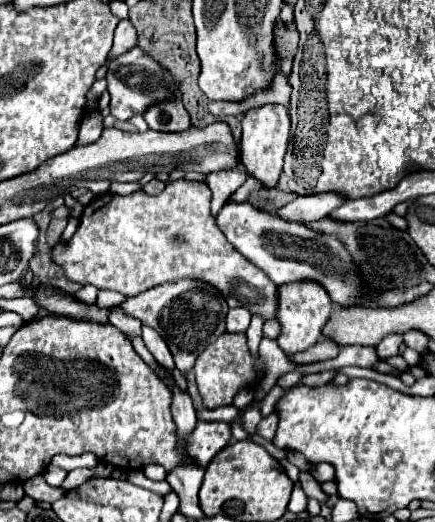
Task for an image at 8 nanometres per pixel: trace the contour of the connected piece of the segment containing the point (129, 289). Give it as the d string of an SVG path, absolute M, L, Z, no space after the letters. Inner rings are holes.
M174 180L174 182L168 182L166 188L164 188L158 196L150 196L150 194L146 194L144 190L138 190L138 192L128 194L128 196L118 196L118 194L110 194L110 192L100 194L100 196L94 196L94 200L92 200L92 202L84 208L84 212L82 212L80 226L78 226L76 234L74 234L70 240L66 240L66 242L60 238L60 240L54 244L54 248L52 248L52 262L58 264L58 266L64 270L64 276L66 276L68 280L72 280L72 282L78 282L78 284L92 284L92 286L96 286L96 288L100 288L100 290L116 290L116 292L120 292L120 294L124 294L124 296L136 296L136 294L146 292L146 290L150 290L150 288L154 288L154 286L158 286L158 284L164 284L164 282L174 282L174 280L202 280L202 282L206 282L206 284L218 288L218 290L222 292L222 296L226 298L226 302L228 302L230 308L246 306L252 314L262 312L264 316L274 318L274 316L276 316L276 284L274 284L262 270L258 270L254 264L250 264L250 262L226 240L226 236L220 232L220 228L216 226L216 220L214 220L214 216L212 216L212 212L210 212L210 200L212 200L212 190L210 190L204 182L188 182L188 180Z

